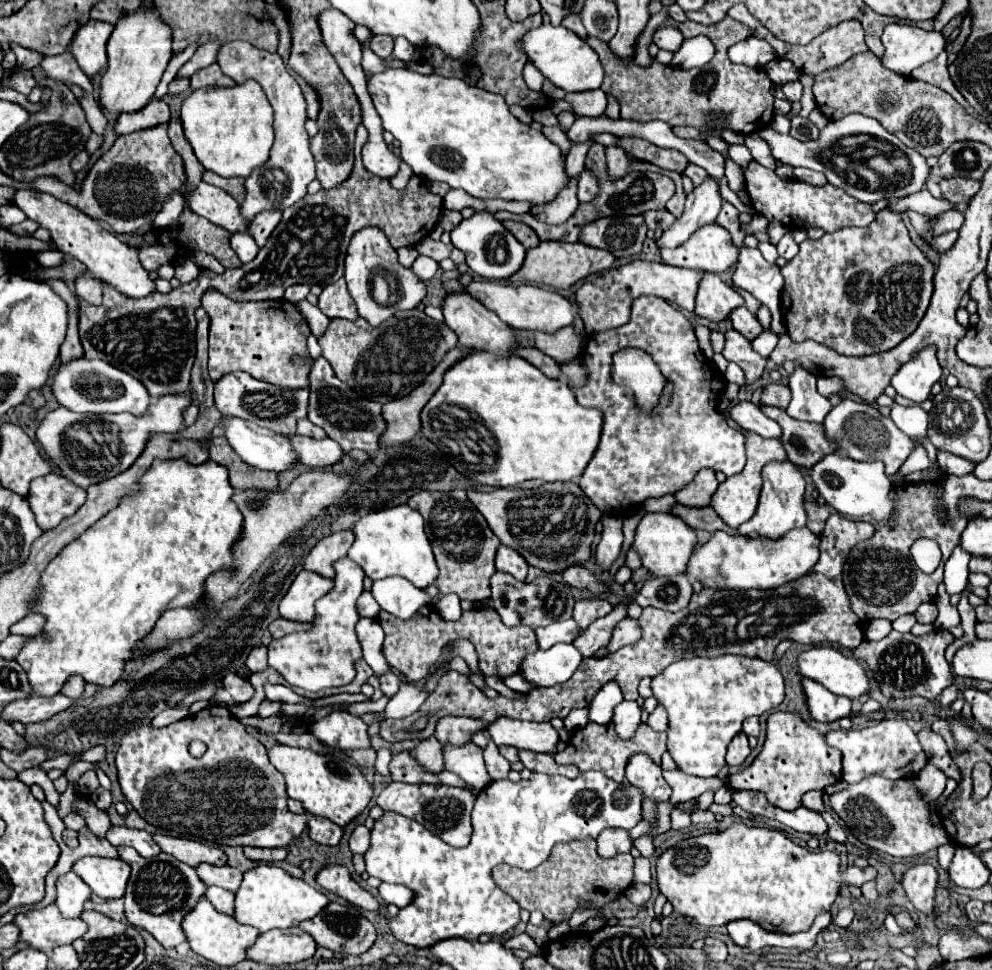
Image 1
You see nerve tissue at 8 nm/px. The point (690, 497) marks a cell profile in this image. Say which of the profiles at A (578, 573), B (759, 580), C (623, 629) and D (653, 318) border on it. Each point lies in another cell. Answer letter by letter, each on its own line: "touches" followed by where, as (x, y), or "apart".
A: apart
B: apart
C: apart
D: touches (693, 478)

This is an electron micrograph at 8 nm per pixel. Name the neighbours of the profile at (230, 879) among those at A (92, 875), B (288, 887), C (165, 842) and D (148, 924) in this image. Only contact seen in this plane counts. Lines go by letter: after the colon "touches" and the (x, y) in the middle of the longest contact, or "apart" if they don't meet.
A: apart
B: touches (240, 883)
C: touches (211, 863)
D: touches (199, 877)

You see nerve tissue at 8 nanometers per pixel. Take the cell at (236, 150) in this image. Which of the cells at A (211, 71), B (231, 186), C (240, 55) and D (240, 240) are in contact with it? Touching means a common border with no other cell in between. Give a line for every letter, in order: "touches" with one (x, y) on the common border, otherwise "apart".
A: touches (213, 86)
B: touches (222, 175)
C: touches (272, 121)
D: apart

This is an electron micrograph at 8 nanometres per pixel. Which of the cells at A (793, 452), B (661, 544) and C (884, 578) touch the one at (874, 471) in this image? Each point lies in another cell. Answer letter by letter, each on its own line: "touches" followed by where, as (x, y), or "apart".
A: touches (822, 457)
B: apart
C: touches (894, 507)

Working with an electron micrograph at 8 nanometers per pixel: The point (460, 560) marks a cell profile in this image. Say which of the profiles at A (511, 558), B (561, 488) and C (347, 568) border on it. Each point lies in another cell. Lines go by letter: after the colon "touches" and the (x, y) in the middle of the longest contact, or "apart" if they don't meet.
A: touches (494, 558)
B: touches (483, 517)
C: apart

